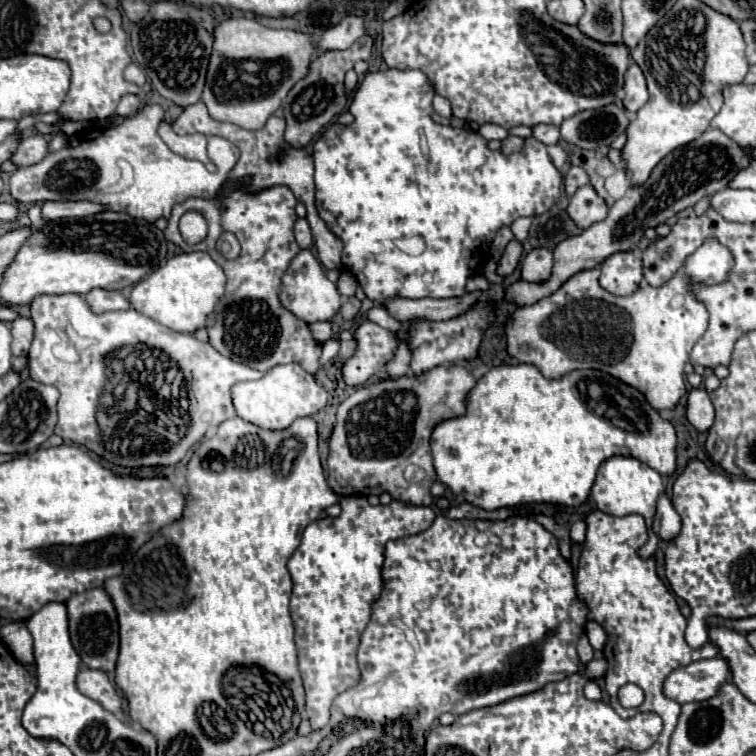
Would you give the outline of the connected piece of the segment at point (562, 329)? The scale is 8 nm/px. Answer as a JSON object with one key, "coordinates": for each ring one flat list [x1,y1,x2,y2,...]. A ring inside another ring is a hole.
{"coordinates":[[708,240,702,244,684,264,682,272,678,272,670,282,654,288,642,284,636,292,629,296,614,296,600,288,598,272,600,268,580,270,570,280,566,280,552,296,538,300,532,306,520,306,506,322,506,350,518,362,534,364,546,378,562,378,572,370,602,370,612,374,614,378,638,388,648,400,650,406,656,410,674,408,680,396,686,392,684,384,684,364,690,360,690,352,694,344,704,336,708,328,708,314,698,300,694,300,692,292,688,290,688,282,704,282,704,284,718,284,728,278,734,260,726,246,718,244,716,240],[528,342,532,350,522,352,518,346]]}

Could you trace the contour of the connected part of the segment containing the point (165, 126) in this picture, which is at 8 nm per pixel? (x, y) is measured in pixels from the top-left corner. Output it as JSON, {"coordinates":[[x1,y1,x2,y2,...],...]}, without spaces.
{"coordinates":[[162,122,158,128,160,138,168,144,168,148,184,158,196,158,196,160,206,160,206,144,208,136,206,134,190,134,190,136,178,136,168,122]]}

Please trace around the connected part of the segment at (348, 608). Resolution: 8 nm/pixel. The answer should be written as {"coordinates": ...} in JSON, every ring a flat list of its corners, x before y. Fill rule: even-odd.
{"coordinates":[[346,496,340,500,340,506,340,516,326,516,306,526,302,542,288,562,294,582,290,614,296,626,298,662,312,730,324,728,332,700,360,682,356,652,360,634,370,620,370,606,382,590,380,568,386,542,418,534,436,518,432,508,412,506,402,500,372,506,364,496]]}

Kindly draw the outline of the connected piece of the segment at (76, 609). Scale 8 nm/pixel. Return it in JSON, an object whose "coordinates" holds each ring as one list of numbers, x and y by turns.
{"coordinates":[[92,588,90,592,82,592,78,596,70,596,66,600,68,620,70,620,70,640,78,656,88,668,98,668,104,672,114,672,118,660,118,614,116,608,104,588]]}

